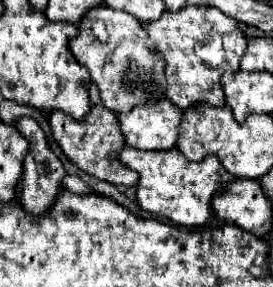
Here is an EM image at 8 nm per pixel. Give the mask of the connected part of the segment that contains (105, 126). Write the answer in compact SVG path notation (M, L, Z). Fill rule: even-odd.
M91 84L89 96L91 96L91 112L87 116L83 116L81 120L65 116L63 112L51 112L49 114L49 124L53 128L53 138L57 140L57 144L65 152L65 156L75 166L85 170L87 174L91 174L99 180L107 180L115 186L135 186L137 180L139 180L139 174L133 172L131 168L123 166L115 156L125 146L125 140L123 140L123 136L119 132L119 126L117 126L117 116L113 116L113 112L109 112L101 104L99 90L97 90L95 84ZM111 154L113 154L113 158L111 158Z

